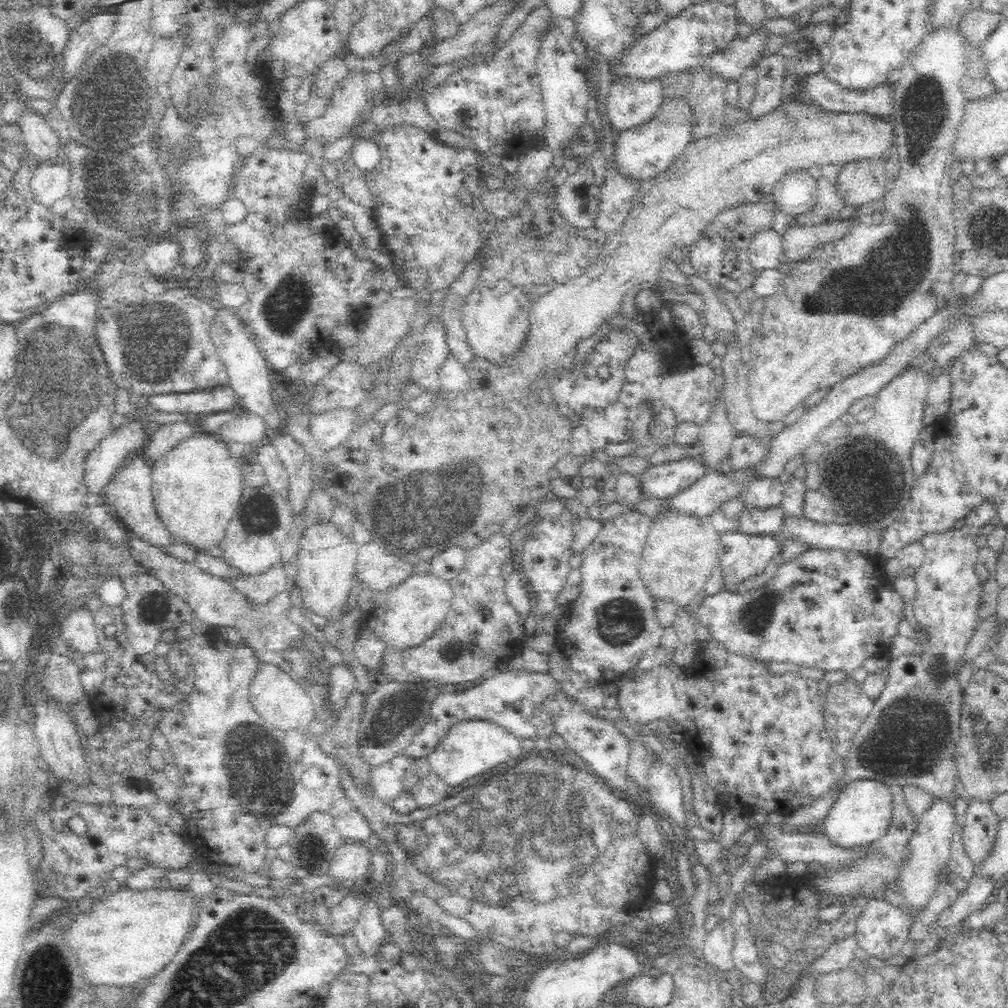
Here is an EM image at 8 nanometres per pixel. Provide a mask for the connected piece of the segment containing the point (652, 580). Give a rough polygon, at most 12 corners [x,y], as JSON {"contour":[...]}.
{"contour":[[708,518],[651,523],[636,566],[651,597],[696,603],[716,572]]}

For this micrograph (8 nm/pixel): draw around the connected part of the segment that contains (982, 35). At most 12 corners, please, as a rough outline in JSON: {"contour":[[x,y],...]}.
{"contour":[[966,11],[958,33],[980,46],[1001,21],[1000,13]]}

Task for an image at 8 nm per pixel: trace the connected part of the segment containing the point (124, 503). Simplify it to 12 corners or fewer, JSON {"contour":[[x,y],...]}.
{"contour":[[145,446],[100,493],[136,540],[182,551],[154,510]]}

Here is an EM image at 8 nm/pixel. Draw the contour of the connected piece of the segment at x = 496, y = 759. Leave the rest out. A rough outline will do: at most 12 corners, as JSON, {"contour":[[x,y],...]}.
{"contour":[[488,720],[454,722],[424,756],[460,788],[529,745]]}

